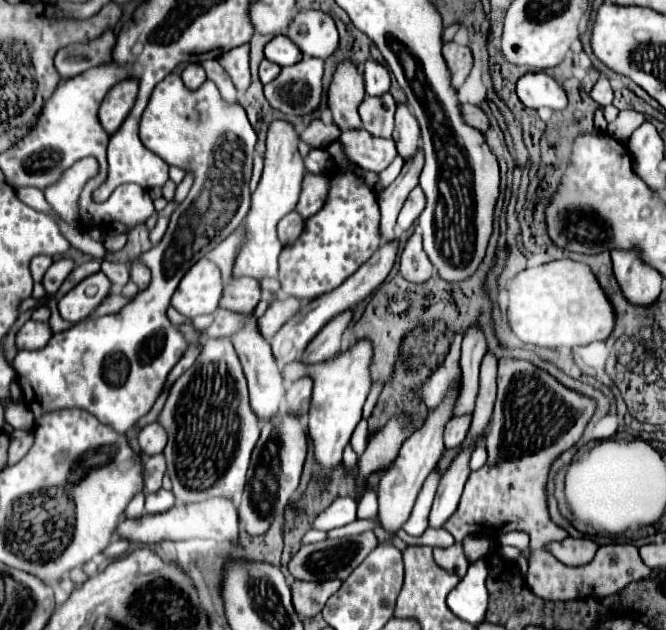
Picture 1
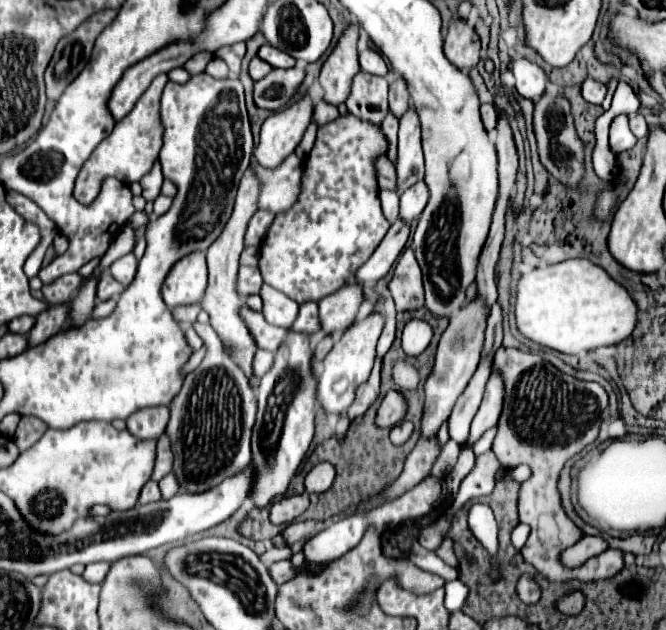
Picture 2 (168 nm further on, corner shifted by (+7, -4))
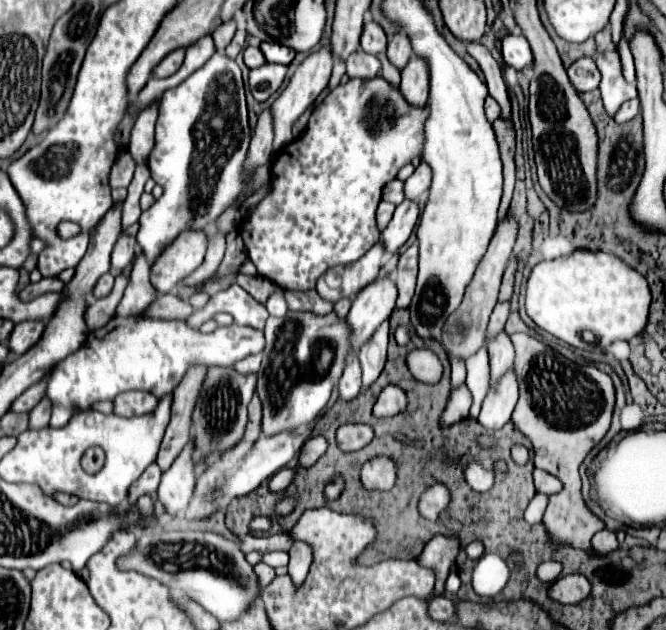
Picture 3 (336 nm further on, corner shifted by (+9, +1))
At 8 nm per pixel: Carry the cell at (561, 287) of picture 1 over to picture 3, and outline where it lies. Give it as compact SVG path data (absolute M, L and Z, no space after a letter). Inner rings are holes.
M574 251L568 257L558 257L552 261L542 261L532 267L532 273L526 281L526 313L528 317L544 331L554 335L556 339L576 347L576 349L594 349L594 347L606 347L614 343L616 339L630 341L636 337L648 321L648 307L650 307L650 289L646 279L636 273L632 267L628 267L618 257L612 257L602 251ZM584 333L592 333L594 341L584 341Z

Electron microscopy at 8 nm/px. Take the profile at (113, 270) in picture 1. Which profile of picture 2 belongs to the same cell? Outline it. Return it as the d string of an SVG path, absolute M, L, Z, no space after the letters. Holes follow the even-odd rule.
M102 272L100 282L98 282L98 300L108 300L108 298L120 294L122 290L124 290L124 286L120 282L116 282L110 272Z

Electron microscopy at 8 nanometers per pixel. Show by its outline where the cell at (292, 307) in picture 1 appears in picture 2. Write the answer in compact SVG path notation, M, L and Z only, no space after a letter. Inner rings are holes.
M262 284L260 296L264 300L264 310L262 310L264 318L274 326L290 328L298 316L298 304L268 284Z

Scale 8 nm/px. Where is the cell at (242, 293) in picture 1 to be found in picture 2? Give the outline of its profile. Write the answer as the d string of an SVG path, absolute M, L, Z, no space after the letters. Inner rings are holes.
M248 166L248 170L244 172L244 176L240 180L240 186L238 186L234 212L232 212L230 220L226 222L222 234L206 250L208 286L206 286L206 292L202 296L202 302L200 302L202 308L210 316L212 328L218 332L220 340L232 348L234 360L238 362L238 366L242 366L242 370L246 370L246 376L250 378L254 388L258 388L258 380L252 376L252 358L256 352L256 342L250 338L250 332L246 330L246 324L242 322L242 318L238 318L238 310L244 306L244 298L240 298L236 292L236 274L238 274L238 258L240 258L240 252L244 248L244 232L248 226L248 220L258 210L258 194L260 194L260 178L252 170L252 166Z

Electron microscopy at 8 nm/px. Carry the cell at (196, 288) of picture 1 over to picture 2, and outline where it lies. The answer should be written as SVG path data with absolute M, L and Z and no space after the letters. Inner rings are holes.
M204 252L186 254L186 258L180 258L166 276L162 284L162 298L170 310L182 304L196 304L202 300L206 282L208 270Z

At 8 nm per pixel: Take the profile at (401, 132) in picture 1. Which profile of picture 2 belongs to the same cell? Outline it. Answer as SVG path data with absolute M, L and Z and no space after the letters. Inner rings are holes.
M394 74L392 82L390 82L390 108L392 108L392 112L400 118L406 112L408 102L410 102L410 94L408 94L406 80L400 74Z

